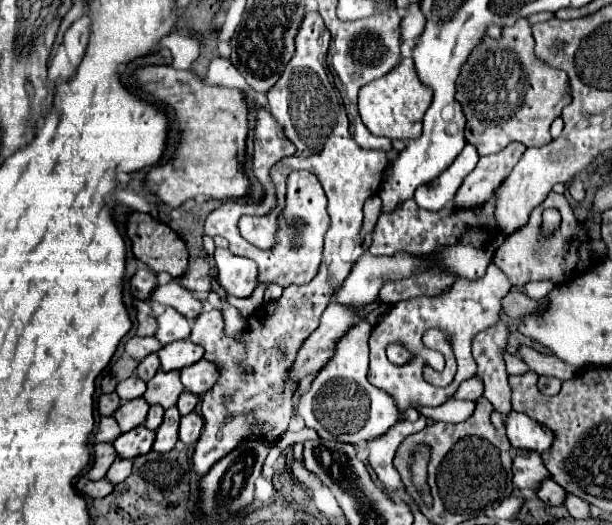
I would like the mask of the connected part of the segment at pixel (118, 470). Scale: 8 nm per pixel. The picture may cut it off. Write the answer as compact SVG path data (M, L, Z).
M117 459L111 465L111 469L107 473L107 479L117 485L117 483L121 483L121 481L125 481L129 477L131 469L133 469L133 459Z

